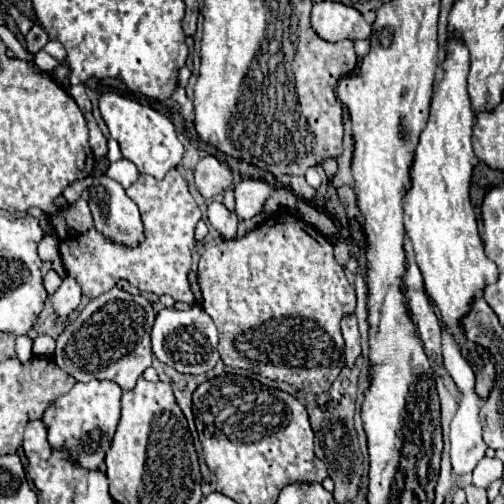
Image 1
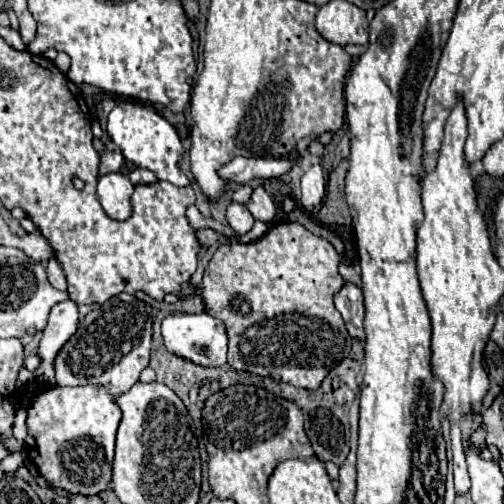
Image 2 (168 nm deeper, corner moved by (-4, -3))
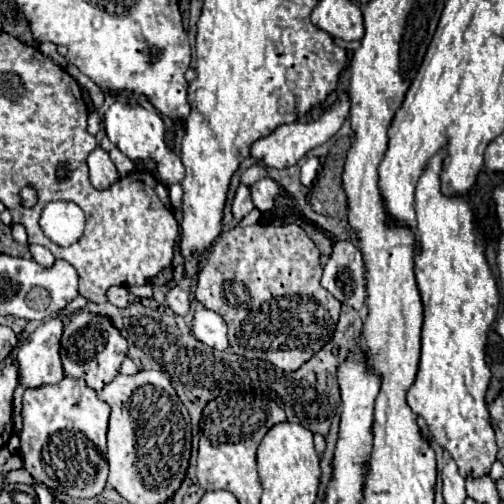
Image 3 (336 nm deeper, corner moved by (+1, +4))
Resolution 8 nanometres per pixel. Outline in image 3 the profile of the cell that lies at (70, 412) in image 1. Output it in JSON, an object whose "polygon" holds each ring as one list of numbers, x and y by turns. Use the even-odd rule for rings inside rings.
{"polygon":[[62,378,58,384,44,384,28,388,22,396,22,418,24,426,20,432,20,456,24,458,26,470,50,488,56,488,70,498,92,498,104,490,108,478,106,464,106,430,108,430,110,406,98,398,98,394,84,384,80,378]]}

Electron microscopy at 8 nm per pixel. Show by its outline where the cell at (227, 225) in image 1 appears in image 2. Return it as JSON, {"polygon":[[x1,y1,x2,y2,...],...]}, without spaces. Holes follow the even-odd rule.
{"polygon":[[231,203,227,207,227,221,229,221,231,229,237,231,237,233,247,233,255,223,249,209,245,205,241,205,241,203]]}

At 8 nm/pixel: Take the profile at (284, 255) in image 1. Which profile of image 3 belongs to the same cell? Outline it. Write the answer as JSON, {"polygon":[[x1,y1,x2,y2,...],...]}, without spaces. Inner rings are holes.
{"polygon":[[298,224,236,226,230,232,222,232,208,250,198,276,196,300,224,318,228,324,230,350,234,354,248,360,272,362,284,372,296,372,332,340,340,318,340,302,320,286,320,276,320,250]]}

